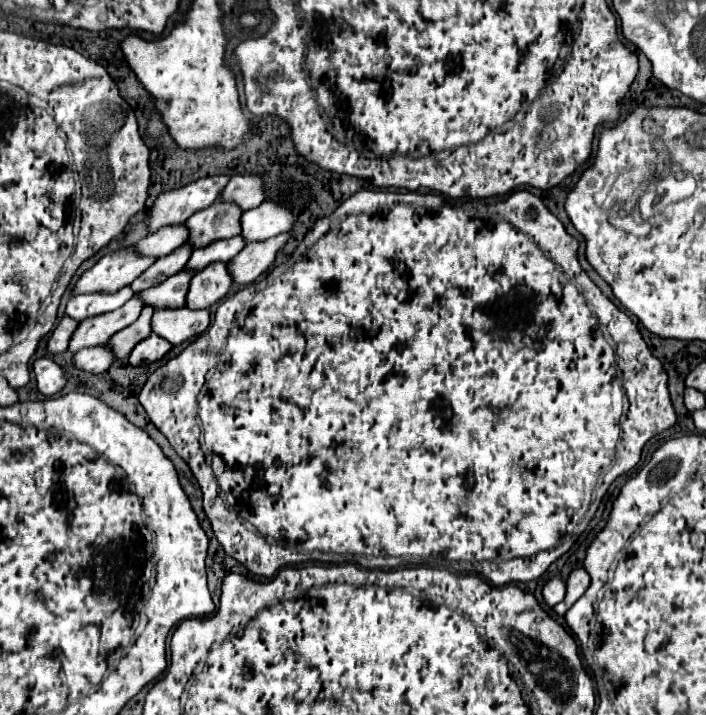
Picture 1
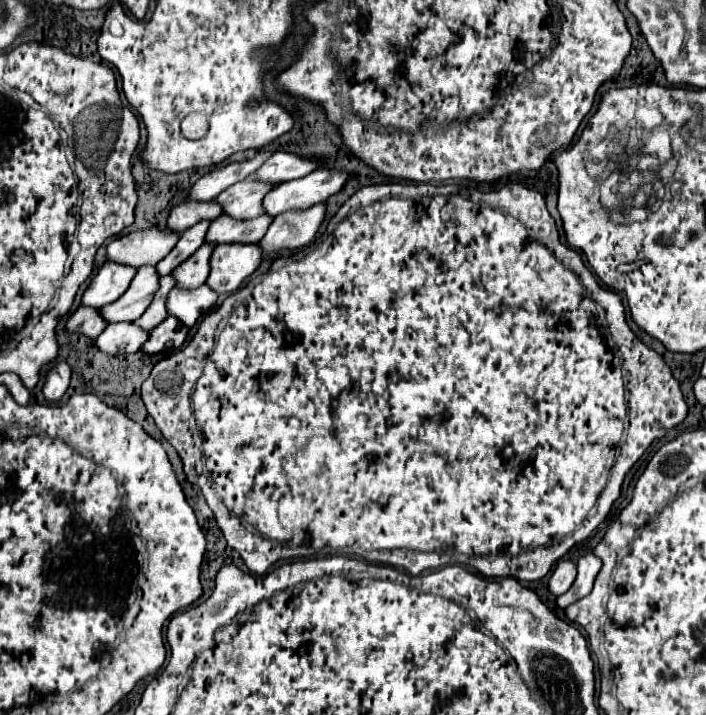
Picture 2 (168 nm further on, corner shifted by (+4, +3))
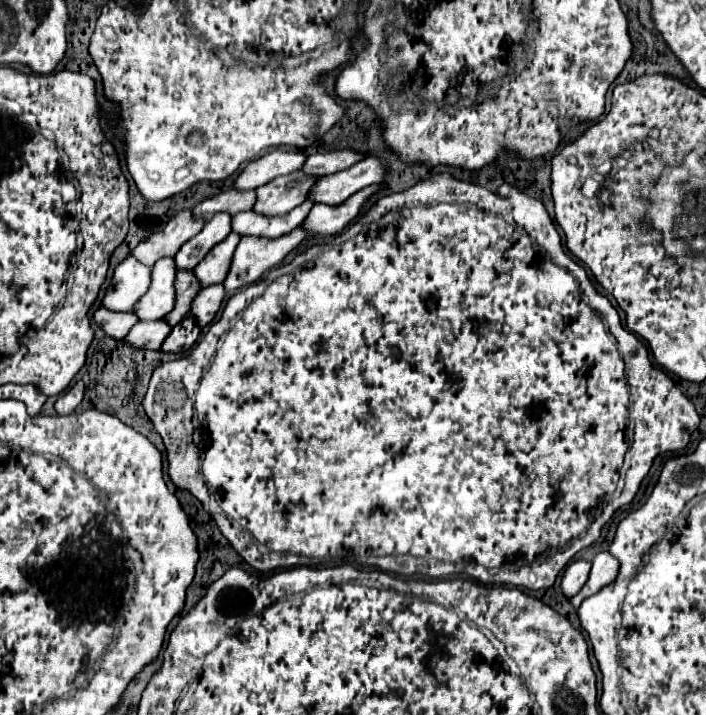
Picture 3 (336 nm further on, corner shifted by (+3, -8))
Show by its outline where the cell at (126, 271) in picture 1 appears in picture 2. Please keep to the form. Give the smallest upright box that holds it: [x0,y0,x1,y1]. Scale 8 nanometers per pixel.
[108,227,180,265]

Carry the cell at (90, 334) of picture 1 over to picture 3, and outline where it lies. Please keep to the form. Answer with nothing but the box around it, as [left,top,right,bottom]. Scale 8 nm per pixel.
[133,258,175,320]

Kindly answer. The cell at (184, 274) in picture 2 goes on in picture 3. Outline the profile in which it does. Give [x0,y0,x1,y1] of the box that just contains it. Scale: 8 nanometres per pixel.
[193,232,241,288]

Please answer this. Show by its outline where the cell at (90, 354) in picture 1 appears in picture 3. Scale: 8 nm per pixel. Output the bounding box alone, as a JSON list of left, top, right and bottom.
[125,320,171,350]

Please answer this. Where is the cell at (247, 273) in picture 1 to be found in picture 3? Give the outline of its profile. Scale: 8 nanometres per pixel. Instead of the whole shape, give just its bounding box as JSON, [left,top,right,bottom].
[299,186,379,236]

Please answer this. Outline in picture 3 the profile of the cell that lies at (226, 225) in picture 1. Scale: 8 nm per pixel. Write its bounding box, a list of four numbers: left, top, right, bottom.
[253,170,317,218]

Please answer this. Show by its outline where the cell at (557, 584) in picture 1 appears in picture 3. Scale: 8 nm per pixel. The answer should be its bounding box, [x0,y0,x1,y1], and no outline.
[561,560,591,598]

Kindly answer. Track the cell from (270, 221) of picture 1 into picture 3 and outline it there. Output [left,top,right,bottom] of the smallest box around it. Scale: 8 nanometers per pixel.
[307,158,385,206]

